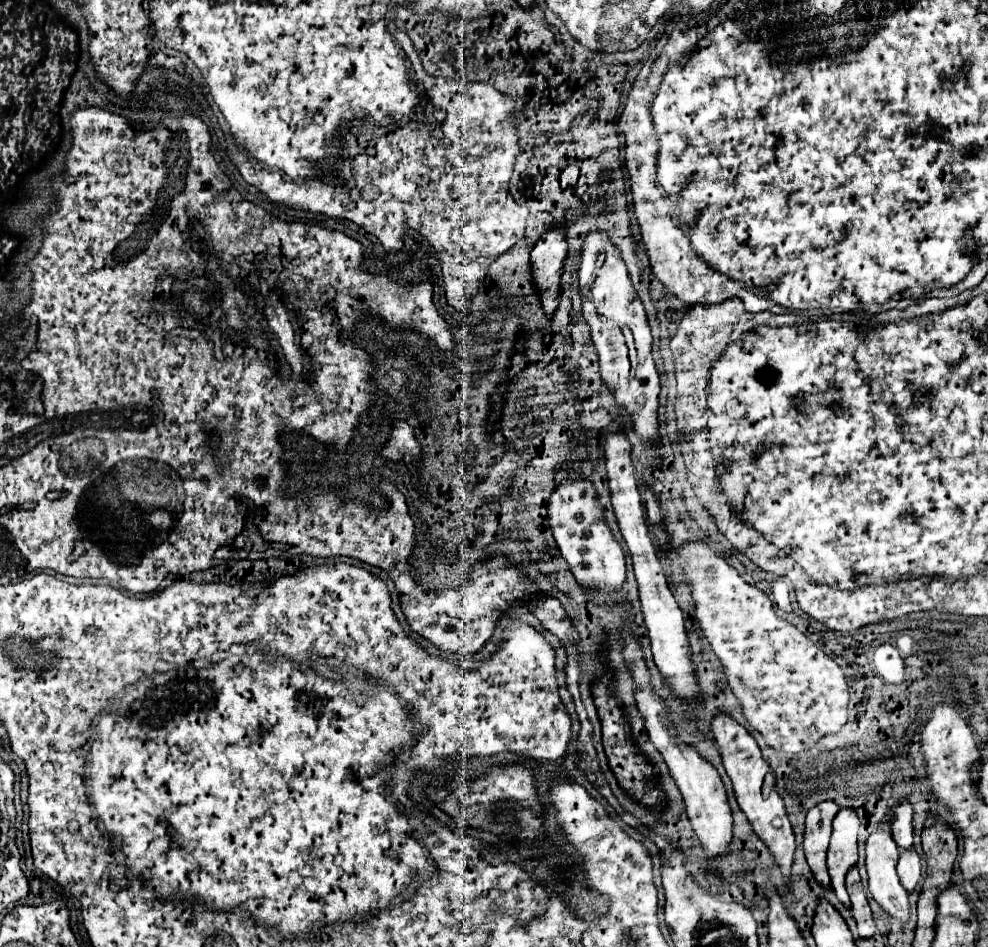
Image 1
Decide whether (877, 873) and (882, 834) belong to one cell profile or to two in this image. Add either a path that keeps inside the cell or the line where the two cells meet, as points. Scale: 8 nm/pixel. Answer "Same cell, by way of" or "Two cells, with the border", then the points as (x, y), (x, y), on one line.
Same cell, by way of (880, 854)

